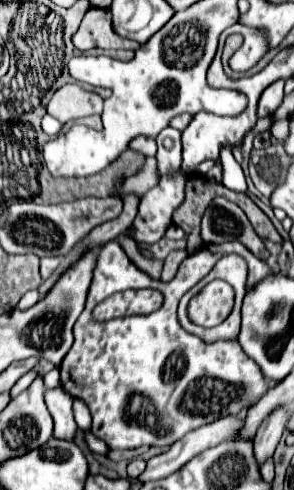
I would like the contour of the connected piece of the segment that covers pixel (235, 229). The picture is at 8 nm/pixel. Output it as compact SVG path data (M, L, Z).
M215 197L207 207L201 223L201 237L205 243L239 241L255 257L259 259L269 257L263 239L255 233L243 209L225 197Z

